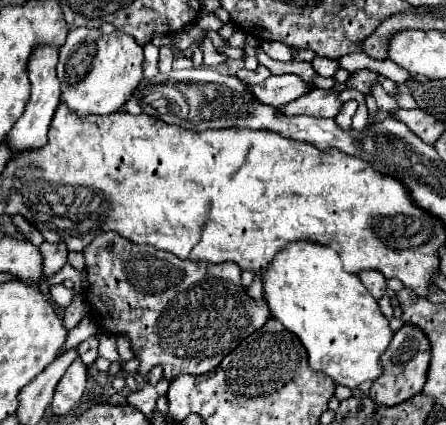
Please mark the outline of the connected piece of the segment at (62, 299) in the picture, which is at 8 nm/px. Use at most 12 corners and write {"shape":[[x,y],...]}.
{"shape":[[54,284],[50,294],[60,306],[68,306],[76,296],[62,284]]}

